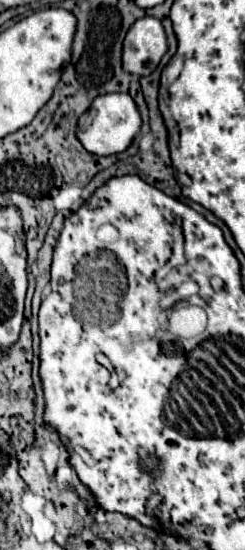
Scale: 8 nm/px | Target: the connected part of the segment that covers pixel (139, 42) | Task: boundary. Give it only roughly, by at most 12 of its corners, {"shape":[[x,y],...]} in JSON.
{"shape":[[137,19],[123,41],[123,69],[149,75],[167,51],[163,25]]}

